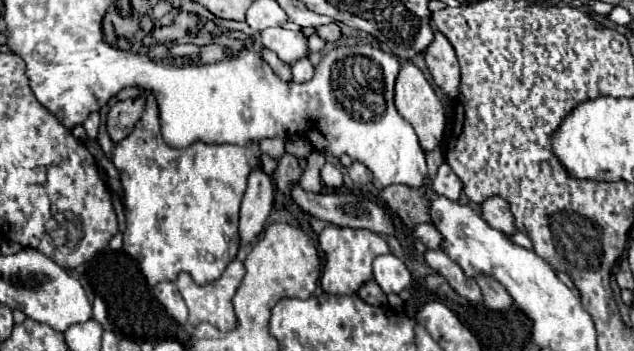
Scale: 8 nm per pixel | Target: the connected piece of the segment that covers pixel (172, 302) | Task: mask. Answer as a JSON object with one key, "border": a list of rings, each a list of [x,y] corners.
{"border":[[[162,281],[154,287],[154,295],[158,299],[158,303],[166,309],[166,313],[178,321],[180,325],[184,325],[188,321],[188,309],[186,303],[182,299],[182,295],[178,293],[176,285],[172,281]]]}

